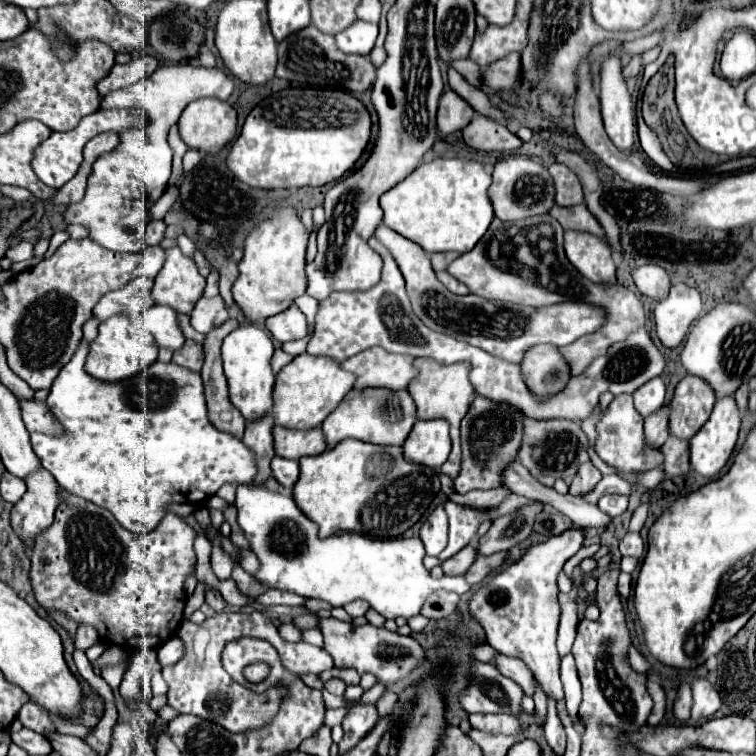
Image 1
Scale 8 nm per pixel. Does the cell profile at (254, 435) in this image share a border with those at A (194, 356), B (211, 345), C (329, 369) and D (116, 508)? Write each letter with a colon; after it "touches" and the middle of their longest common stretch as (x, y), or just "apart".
A: apart
B: touches (244, 429)
C: touches (273, 417)
D: touches (255, 457)

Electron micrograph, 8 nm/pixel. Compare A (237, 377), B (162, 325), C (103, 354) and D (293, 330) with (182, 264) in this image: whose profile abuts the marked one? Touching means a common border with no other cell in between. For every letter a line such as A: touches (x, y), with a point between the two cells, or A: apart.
A: apart
B: touches (173, 309)
C: apart
D: apart

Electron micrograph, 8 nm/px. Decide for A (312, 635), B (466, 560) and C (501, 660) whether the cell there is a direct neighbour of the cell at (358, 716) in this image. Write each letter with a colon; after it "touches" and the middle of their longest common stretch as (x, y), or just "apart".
A: apart
B: apart
C: apart

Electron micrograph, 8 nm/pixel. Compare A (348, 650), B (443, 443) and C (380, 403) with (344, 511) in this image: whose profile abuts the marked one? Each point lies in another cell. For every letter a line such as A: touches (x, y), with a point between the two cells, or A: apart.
A: apart
B: touches (416, 462)
C: touches (365, 441)

